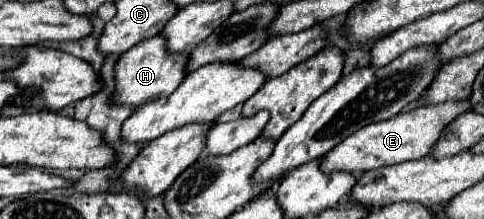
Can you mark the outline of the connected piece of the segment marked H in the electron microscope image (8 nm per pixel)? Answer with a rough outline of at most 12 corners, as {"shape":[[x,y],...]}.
{"shape":[[165,35],[121,55],[115,103],[141,107],[171,95],[189,53],[171,53]]}

